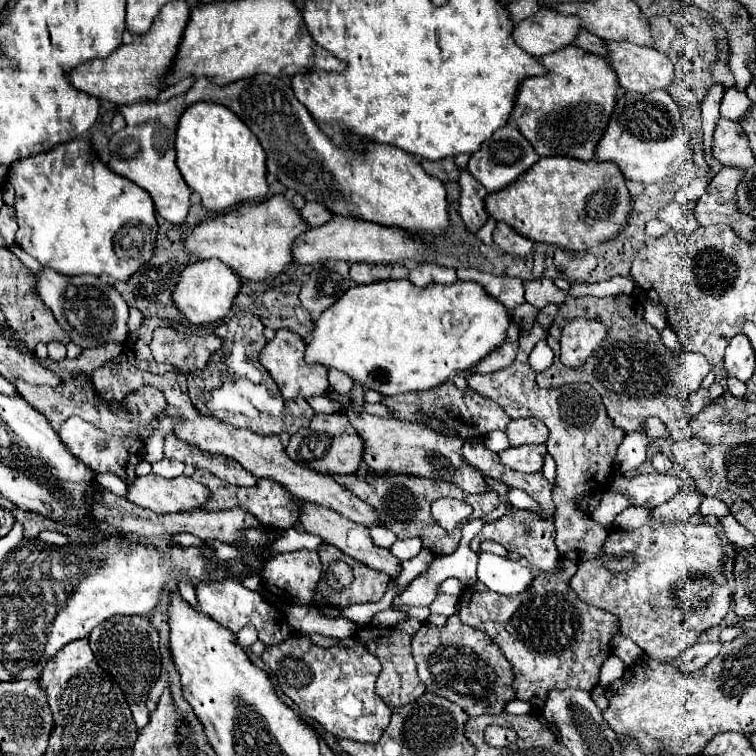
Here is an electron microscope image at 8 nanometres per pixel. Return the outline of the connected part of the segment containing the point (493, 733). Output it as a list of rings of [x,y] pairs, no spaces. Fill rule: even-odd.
[[[489,726],[485,730],[485,740],[491,746],[507,746],[515,740],[515,732],[509,728],[501,728],[501,726]]]

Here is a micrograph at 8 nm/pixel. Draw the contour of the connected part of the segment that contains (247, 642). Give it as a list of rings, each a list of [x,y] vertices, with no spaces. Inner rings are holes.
[[[245,626],[239,634],[237,634],[237,642],[243,650],[249,650],[253,642],[257,642],[257,630],[253,626]]]

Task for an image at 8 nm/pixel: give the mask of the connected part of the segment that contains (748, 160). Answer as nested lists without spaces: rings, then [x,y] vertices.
[[[721,118],[713,132],[713,152],[715,158],[725,166],[751,168],[755,164],[753,150],[749,148],[749,140],[739,122],[731,122]]]

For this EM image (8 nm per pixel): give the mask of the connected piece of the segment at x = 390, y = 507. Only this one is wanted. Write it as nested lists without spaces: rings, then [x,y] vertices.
[[[357,472],[357,474],[345,474],[345,476],[333,476],[335,482],[339,482],[341,486],[349,488],[355,496],[359,496],[363,502],[369,502],[377,514],[379,520],[385,528],[393,530],[393,534],[399,540],[405,538],[421,538],[423,548],[435,552],[435,556],[447,556],[453,554],[455,548],[459,546],[461,540],[461,530],[453,530],[453,532],[445,532],[441,526],[435,524],[435,520],[431,518],[431,502],[437,498],[455,498],[461,502],[467,502],[469,506],[473,506],[473,516],[471,518],[483,518],[489,512],[493,512],[493,508],[497,508],[499,504],[499,496],[489,490],[485,494],[467,494],[461,488],[457,488],[455,484],[449,482],[441,482],[441,480],[431,480],[431,478],[417,478],[417,476],[399,476],[399,474],[369,474],[369,472]]]

